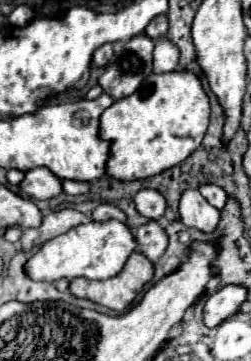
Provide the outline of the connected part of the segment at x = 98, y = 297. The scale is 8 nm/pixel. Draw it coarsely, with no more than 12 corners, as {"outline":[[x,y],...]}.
{"outline":[[133,252],[117,276],[73,278],[69,292],[123,312],[151,278]]}

